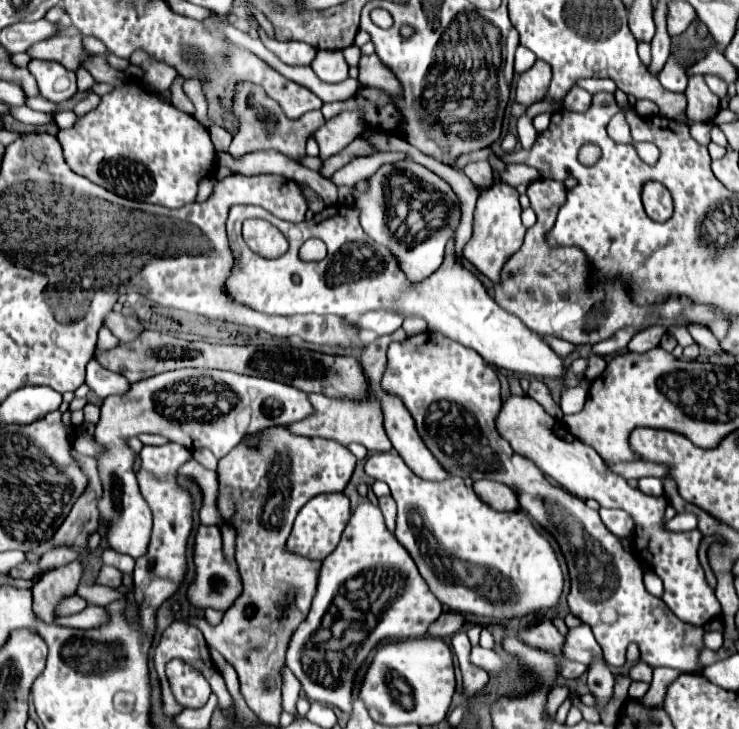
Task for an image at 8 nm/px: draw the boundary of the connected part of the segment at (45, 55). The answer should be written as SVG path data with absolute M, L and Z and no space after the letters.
M52 35L34 43L26 53L32 59L58 61L64 67L68 67L68 71L76 71L80 65L80 57L86 55L86 51L80 45L80 35Z

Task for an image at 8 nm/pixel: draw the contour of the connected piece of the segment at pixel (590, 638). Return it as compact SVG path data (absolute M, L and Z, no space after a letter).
M582 623L580 627L570 629L564 645L564 657L590 665L592 659L596 659L596 655L602 655L602 649L596 643L590 627Z

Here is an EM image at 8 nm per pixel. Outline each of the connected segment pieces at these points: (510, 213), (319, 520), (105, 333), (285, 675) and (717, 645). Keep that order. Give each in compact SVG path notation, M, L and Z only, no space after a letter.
M496 183L494 187L486 189L476 203L474 211L474 235L464 247L464 257L490 281L500 279L500 269L506 259L520 249L526 235L526 227L520 221L520 203L518 191L506 183Z
M324 493L316 495L310 503L304 505L304 509L298 513L294 521L292 535L288 539L288 553L312 559L312 561L324 561L340 543L340 535L351 517L350 500L344 493Z
M102 327L100 333L98 333L98 347L100 349L112 349L116 345L118 345L118 339L106 327Z
M282 667L282 709L284 711L296 707L298 693L300 693L300 681L294 677L294 673L288 667Z
M706 631L704 634L705 647L713 651L718 651L722 647L722 632Z

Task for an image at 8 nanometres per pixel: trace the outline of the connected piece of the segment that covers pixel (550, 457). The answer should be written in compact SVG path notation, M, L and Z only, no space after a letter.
M510 397L502 403L500 415L496 419L496 427L500 435L508 439L514 451L532 459L536 467L558 481L562 489L580 497L580 499L596 499L600 507L618 507L632 515L634 519L634 555L642 557L642 561L664 581L662 601L672 609L672 613L690 625L704 625L706 621L718 617L720 603L706 583L704 569L698 559L698 549L702 543L702 533L698 529L692 531L668 531L664 513L668 505L665 497L650 497L640 489L630 487L622 475L612 473L600 455L588 447L588 443L572 437L572 433L560 425L554 417L550 417L540 403L532 397Z

